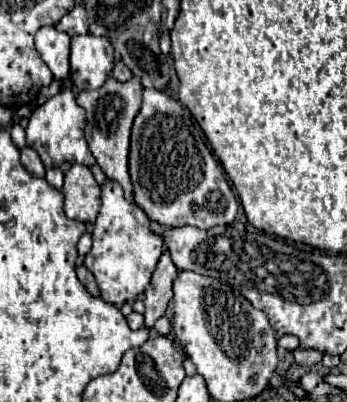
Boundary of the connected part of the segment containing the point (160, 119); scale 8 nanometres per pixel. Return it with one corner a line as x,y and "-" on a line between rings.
143,90
143,106
135,116
131,130
131,152
129,152
129,172
135,188
135,202
141,206
149,220
155,220
163,226
195,226
201,230
213,226
233,224
237,218
237,198
229,188
221,164
213,158
211,150
205,144
205,136
201,136
201,128
191,116
191,112
181,106
177,100
169,98
159,90

